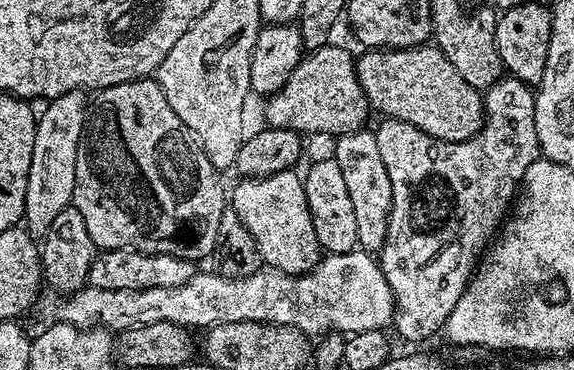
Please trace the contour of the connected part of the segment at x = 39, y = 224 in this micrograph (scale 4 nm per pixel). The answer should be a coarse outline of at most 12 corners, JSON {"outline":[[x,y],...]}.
{"outline":[[89,97],[51,98],[35,123],[23,221],[42,239],[71,204]]}

